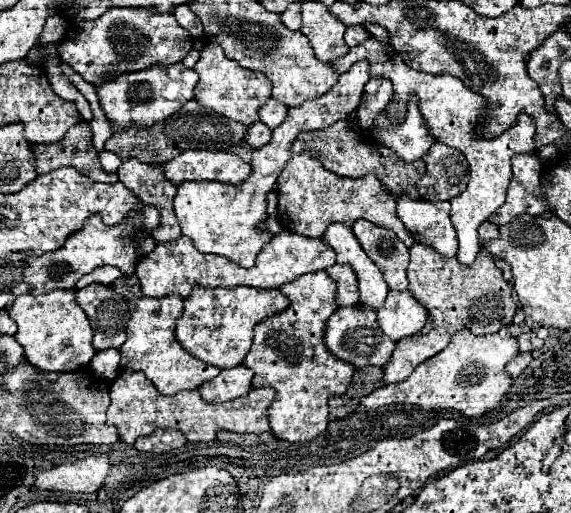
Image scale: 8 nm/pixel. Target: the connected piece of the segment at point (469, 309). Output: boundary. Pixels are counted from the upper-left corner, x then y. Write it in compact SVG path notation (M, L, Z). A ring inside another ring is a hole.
M414 244L410 248L410 266L408 266L408 290L414 294L414 298L426 306L426 310L432 316L434 328L420 336L420 338L402 338L396 342L396 350L386 362L382 382L402 382L412 374L412 370L438 354L442 348L448 346L450 338L454 332L460 328L468 326L476 336L486 336L498 332L502 326L512 322L512 316L516 312L516 304L512 300L512 288L510 284L502 278L502 270L496 266L496 258L481 248L478 252L478 258L474 260L472 266L462 266L458 258L442 258L436 250Z

